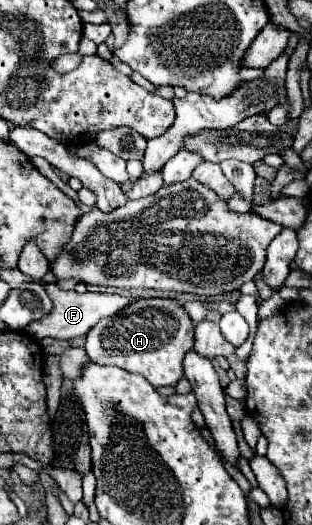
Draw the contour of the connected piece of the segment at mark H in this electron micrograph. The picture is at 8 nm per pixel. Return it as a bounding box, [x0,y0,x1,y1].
[85,298,195,386]

